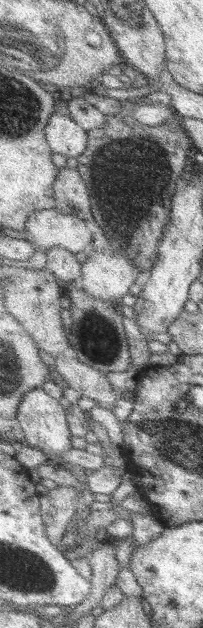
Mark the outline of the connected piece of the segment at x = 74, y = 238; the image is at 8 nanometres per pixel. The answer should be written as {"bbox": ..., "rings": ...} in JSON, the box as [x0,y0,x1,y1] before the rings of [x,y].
{"bbox":[25,209,93,255],"rings":[[[58,209],[36,211],[30,217],[25,231],[32,241],[36,241],[37,252],[63,247],[77,255],[90,250],[93,244],[89,224],[76,215],[67,215]]]}

